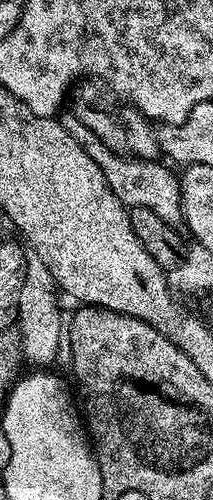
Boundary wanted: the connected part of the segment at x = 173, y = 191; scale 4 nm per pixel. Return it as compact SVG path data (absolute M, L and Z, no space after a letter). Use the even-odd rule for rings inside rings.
M71 114L62 115L60 122L71 134L71 138L75 138L75 142L79 142L79 146L83 146L83 150L87 150L87 154L91 154L95 166L99 166L99 170L103 170L103 178L107 178L107 186L111 186L115 198L119 198L119 202L123 202L126 208L155 210L155 214L159 214L159 218L163 218L163 222L174 226L182 223L181 181L178 173L172 172L172 170L174 171L172 167L164 168L157 160L130 158L121 156L118 152L112 152L95 133L87 130L87 126L83 126L83 122L79 122L79 118L75 118Z

